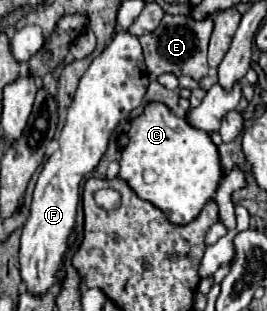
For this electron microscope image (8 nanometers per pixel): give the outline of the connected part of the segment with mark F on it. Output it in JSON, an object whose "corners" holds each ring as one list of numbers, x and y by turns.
{"corners":[[116,32,112,42,102,50,100,56,96,56,92,60,92,64,88,66,88,70,80,78,78,90,72,98,70,108,68,108,66,124,64,124,64,128,58,136,58,150,44,162,44,168,42,168,42,172,38,176,38,182,36,182,36,188,34,188,30,218,26,220,26,224,22,228,20,274,22,274,22,280,24,280,24,284,30,292,42,294,54,284,54,274,60,268,60,260,62,260,62,254,66,252,68,236,74,228,76,208,78,208,78,200,80,200,80,182,82,182,84,176,88,176,98,166,98,162,106,154,110,136,112,136,114,128,120,124,120,120,128,118,128,114,142,104,142,98,146,94,148,84,150,84,150,80,148,80,148,72,146,72,146,66,144,66,142,46,140,46,138,38,132,36,130,32]]}

